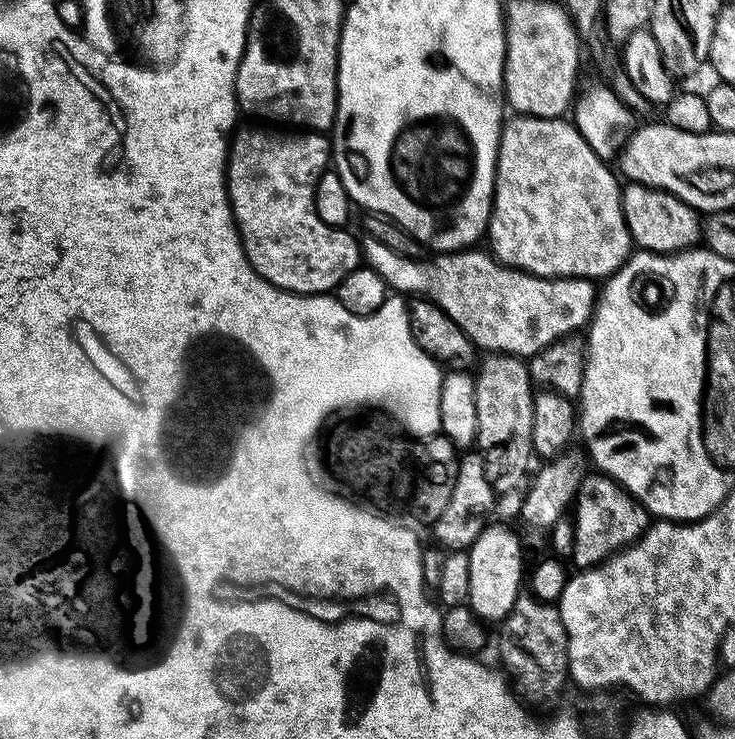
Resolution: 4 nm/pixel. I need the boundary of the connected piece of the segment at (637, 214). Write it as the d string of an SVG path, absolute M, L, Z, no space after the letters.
M628 182L623 185L620 201L628 232L637 249L661 254L675 254L699 245L702 240L702 220L695 208L661 188Z

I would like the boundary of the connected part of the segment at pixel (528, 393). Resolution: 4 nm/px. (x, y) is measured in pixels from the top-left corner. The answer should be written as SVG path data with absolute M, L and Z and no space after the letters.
M491 353L475 375L475 406L477 414L477 447L484 457L487 480L497 495L504 496L518 489L533 457L534 385L527 363L508 353Z

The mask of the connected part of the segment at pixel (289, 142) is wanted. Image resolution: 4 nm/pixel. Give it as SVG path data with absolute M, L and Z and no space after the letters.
M242 128L230 140L226 187L246 258L259 276L284 292L298 292L301 296L331 293L347 275L361 267L362 248L348 230L326 226L316 213L316 183L330 168L329 137L311 130L263 132L260 128Z

